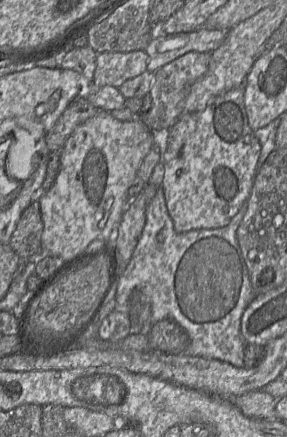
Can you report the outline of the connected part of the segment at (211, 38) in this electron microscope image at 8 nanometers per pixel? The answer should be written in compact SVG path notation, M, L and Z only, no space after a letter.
M199 28L192 32L153 37L145 49L148 55L147 71L155 72L191 51L211 53L223 43L226 34L226 30Z

